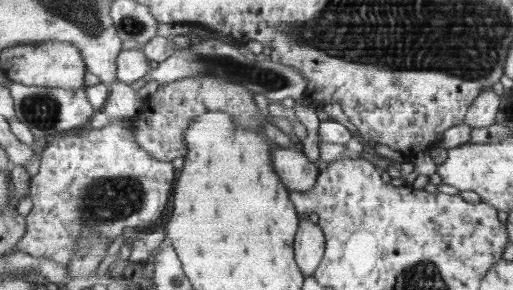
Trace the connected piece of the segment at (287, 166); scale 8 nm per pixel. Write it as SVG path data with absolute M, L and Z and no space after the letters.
M275 146L272 163L290 191L308 192L315 187L320 171L302 151Z

